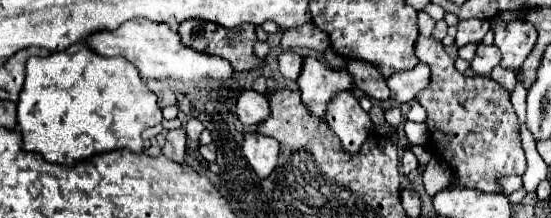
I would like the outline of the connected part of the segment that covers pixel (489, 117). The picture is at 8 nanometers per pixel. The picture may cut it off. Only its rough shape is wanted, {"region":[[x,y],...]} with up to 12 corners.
{"region":[[419,36],[433,152],[461,188],[527,168],[509,92]]}

